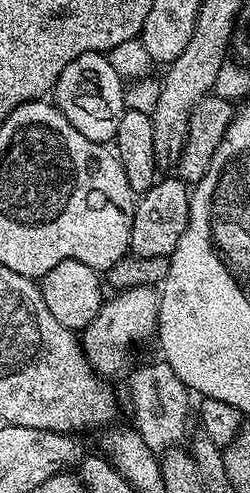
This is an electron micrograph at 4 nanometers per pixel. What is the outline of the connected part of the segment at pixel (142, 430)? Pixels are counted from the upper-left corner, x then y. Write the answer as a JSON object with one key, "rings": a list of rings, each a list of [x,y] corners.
{"rings":[[[157,358],[154,364],[147,365],[142,372],[135,373],[129,380],[129,400],[133,403],[132,423],[135,425],[135,431],[154,454],[164,454],[171,448],[184,445],[191,432],[191,427],[189,428],[191,392],[186,381],[184,384],[173,368],[176,367],[172,363]]]}

